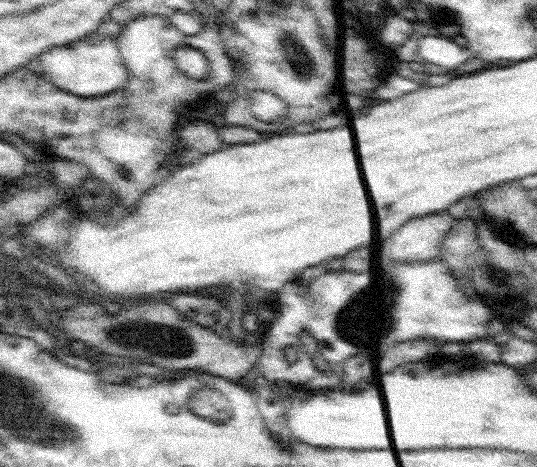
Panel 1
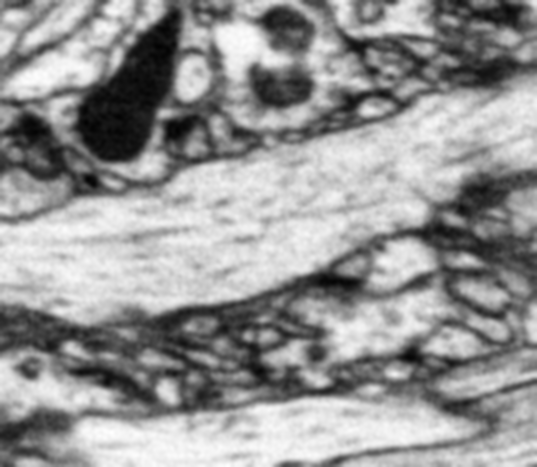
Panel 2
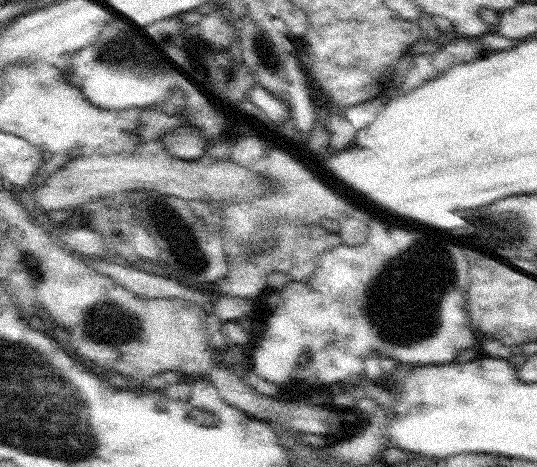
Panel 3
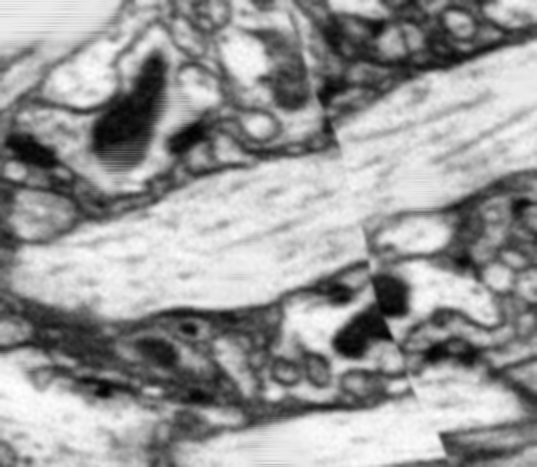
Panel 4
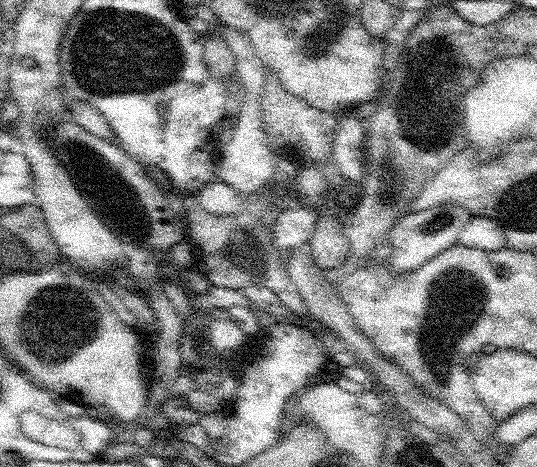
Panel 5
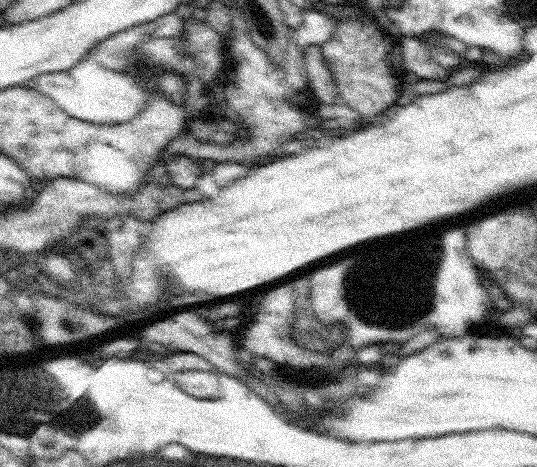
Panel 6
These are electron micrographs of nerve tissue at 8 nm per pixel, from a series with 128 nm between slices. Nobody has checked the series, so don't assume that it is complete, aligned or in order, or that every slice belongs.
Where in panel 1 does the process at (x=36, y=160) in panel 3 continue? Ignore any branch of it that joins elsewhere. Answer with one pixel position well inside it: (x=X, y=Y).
(x=7, y=161)

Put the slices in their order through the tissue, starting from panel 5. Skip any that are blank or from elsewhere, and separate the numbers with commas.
5, 3, 6, 1, 4, 2

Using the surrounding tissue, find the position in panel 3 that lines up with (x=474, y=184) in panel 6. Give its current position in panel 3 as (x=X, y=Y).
(x=439, y=189)

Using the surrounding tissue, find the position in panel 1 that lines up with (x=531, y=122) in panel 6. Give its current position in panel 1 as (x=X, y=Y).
(x=511, y=115)

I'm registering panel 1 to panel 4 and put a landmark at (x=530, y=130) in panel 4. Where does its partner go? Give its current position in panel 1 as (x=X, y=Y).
(x=522, y=141)

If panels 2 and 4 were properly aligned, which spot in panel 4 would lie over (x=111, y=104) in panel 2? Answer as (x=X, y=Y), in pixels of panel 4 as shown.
(x=115, y=119)

